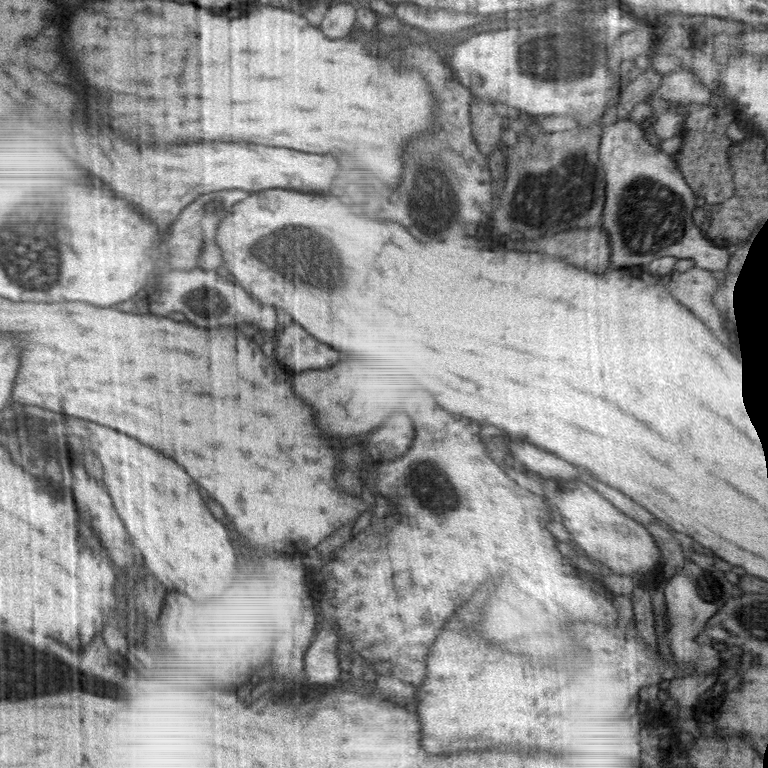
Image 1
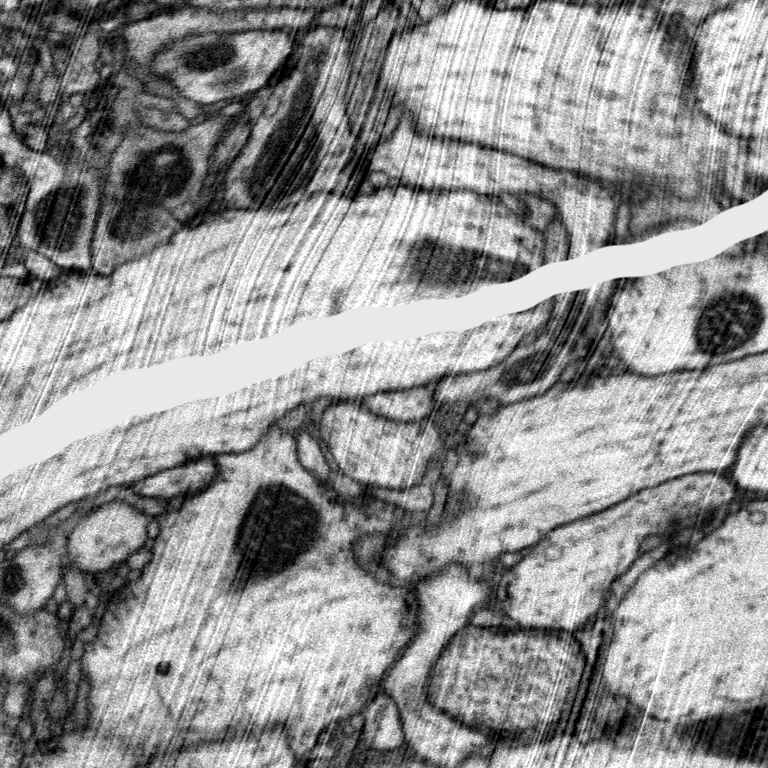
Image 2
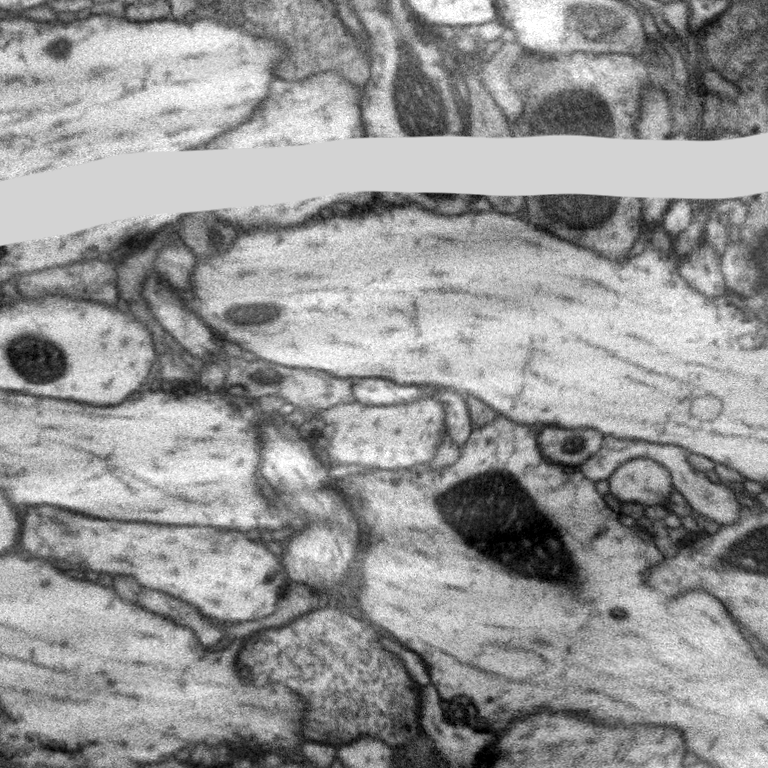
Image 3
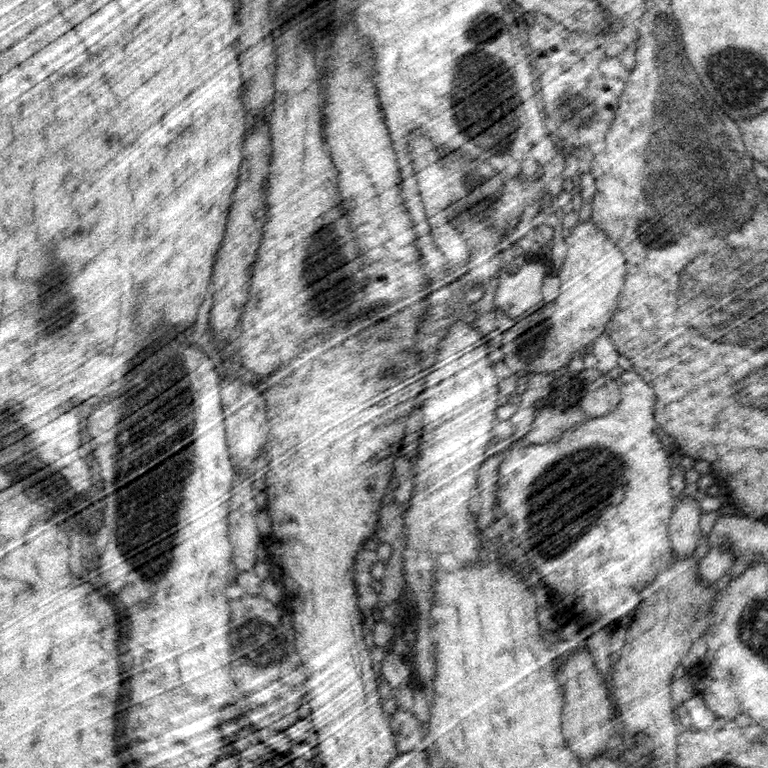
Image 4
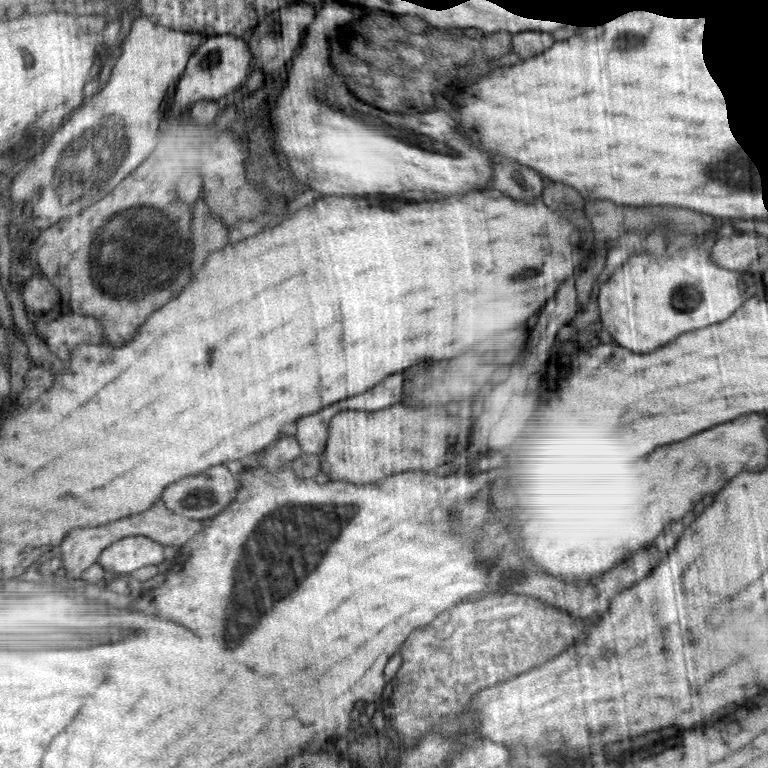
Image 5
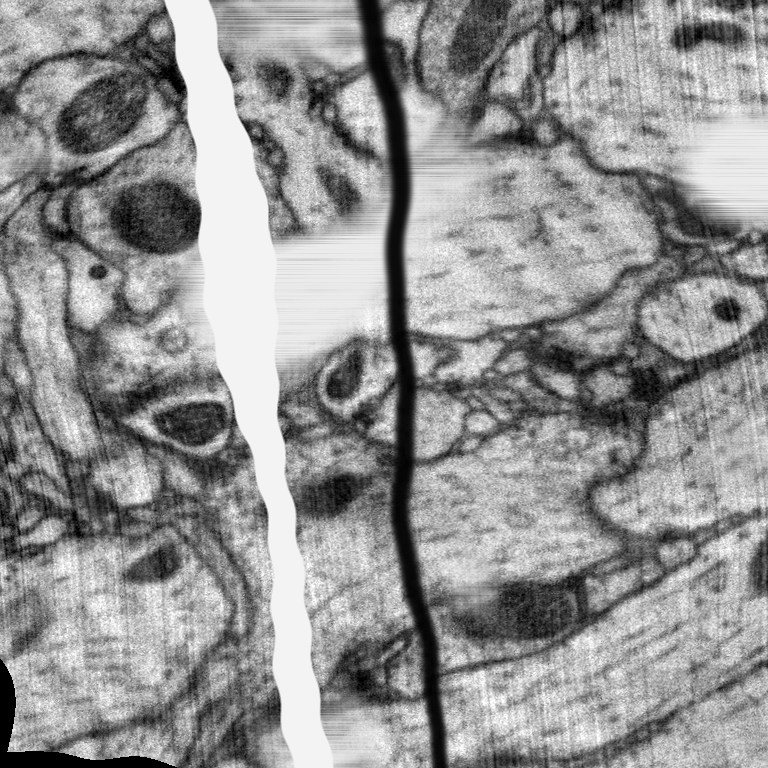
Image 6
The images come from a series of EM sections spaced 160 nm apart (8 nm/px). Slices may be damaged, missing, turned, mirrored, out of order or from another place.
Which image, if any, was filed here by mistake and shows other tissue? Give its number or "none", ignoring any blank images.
4

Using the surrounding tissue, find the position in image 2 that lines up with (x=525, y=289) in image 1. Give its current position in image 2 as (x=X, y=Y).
(x=163, y=270)

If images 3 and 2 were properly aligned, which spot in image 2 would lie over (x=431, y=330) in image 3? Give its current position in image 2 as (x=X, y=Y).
(x=307, y=309)

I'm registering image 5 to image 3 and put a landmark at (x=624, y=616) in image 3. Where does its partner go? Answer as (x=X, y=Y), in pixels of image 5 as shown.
(x=203, y=661)

